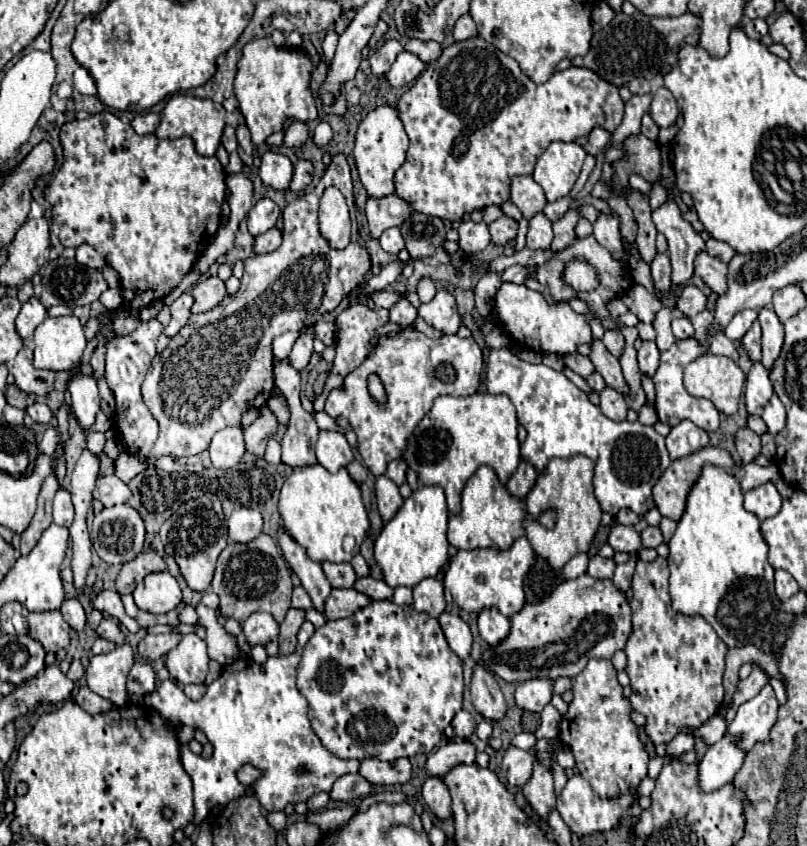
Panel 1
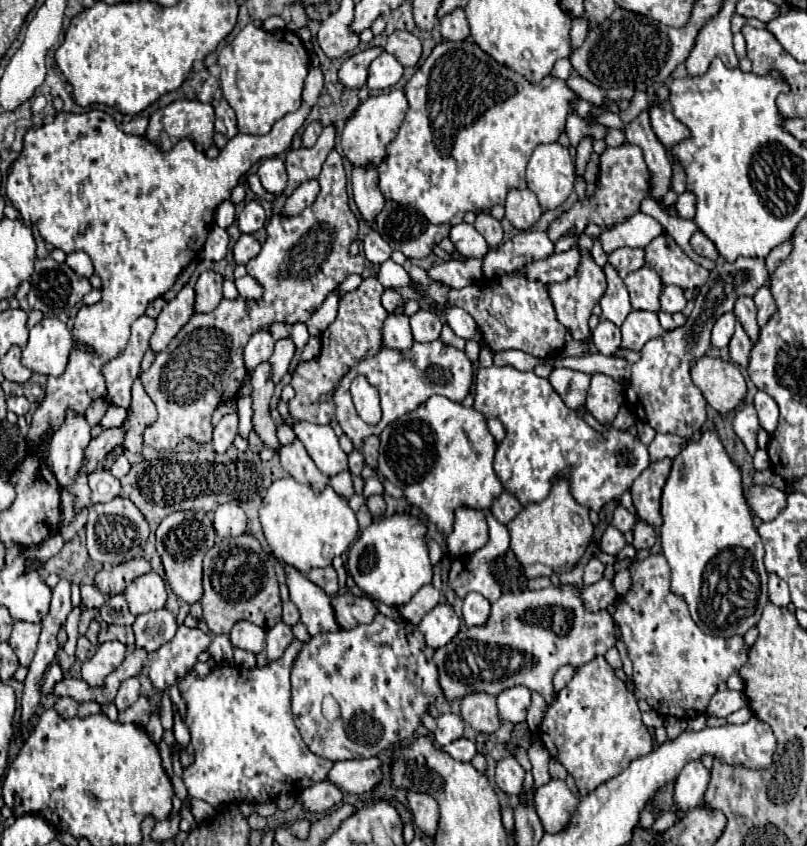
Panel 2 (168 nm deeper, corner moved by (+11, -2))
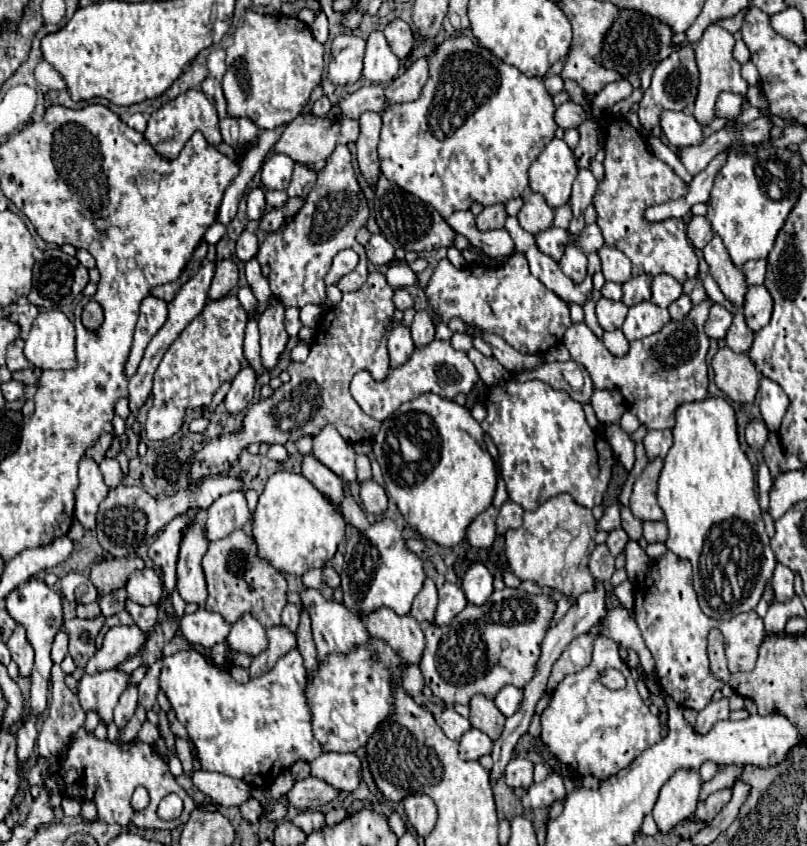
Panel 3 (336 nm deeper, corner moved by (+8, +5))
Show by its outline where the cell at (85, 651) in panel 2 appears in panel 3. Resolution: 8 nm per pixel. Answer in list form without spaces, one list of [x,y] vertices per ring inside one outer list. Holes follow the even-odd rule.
[[[98,615],[96,619],[64,619],[64,627],[70,635],[70,655],[78,667],[86,667],[88,659],[94,655],[96,645],[94,639],[100,633],[106,617]]]

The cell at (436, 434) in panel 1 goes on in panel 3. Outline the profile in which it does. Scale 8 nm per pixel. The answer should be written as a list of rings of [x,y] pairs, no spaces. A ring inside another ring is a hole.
[[[424,393],[400,405],[372,441],[382,467],[386,493],[422,537],[454,547],[466,537],[468,523],[492,505],[496,467],[486,449],[484,431],[468,407],[436,393]]]

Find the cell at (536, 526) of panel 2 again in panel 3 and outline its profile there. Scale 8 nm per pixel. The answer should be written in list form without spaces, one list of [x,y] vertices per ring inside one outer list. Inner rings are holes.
[[[568,493],[550,497],[538,509],[526,511],[522,527],[506,531],[506,557],[510,571],[522,581],[536,581],[540,587],[548,585],[570,597],[590,591],[594,587],[594,579],[588,571],[588,553],[576,565],[566,563],[566,549],[572,539],[580,535],[582,525],[590,527],[588,531],[592,537],[596,535],[596,519],[592,517],[592,511],[578,505]]]

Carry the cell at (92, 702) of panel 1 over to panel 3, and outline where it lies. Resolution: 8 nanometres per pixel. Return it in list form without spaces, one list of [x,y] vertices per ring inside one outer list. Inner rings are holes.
[[[60,665],[52,667],[52,703],[48,707],[48,717],[42,723],[38,735],[38,751],[42,757],[56,757],[64,753],[68,735],[76,727],[84,725],[86,711],[82,709],[78,697],[64,683],[64,671]]]

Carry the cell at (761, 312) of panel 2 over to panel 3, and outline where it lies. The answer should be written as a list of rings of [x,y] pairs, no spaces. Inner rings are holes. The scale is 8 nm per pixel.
[[[752,285],[744,303],[744,317],[752,331],[758,331],[770,321],[772,315],[772,295],[764,285]]]

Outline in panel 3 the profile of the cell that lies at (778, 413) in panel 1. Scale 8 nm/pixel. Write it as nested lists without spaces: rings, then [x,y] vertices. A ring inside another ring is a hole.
[[[770,379],[760,381],[760,413],[770,431],[778,431],[782,417],[788,409],[788,397],[784,395],[782,387]]]

